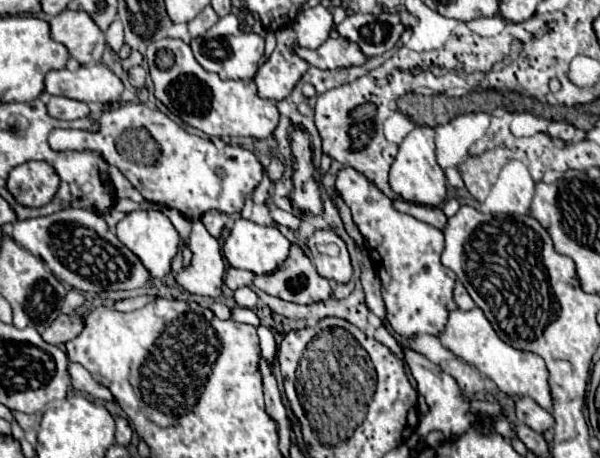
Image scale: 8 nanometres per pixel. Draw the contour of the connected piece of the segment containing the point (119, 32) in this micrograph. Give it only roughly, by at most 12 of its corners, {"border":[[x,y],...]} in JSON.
{"border":[[115,19],[105,31],[107,43],[117,53],[123,45],[123,25]]}

